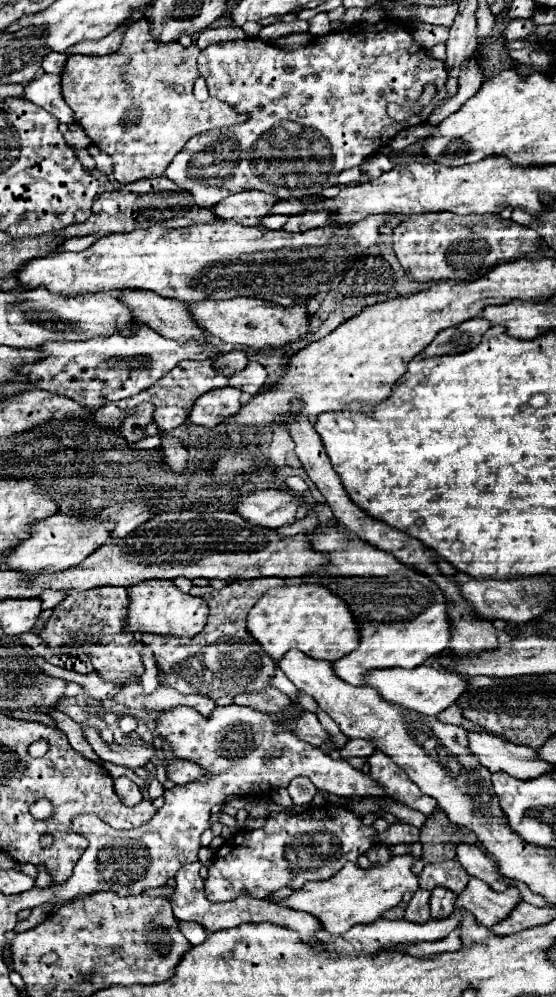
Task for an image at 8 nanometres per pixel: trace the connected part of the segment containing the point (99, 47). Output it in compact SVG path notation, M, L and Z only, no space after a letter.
M132 12L132 16L120 28L116 28L116 32L112 32L106 38L100 38L100 40L80 40L80 42L76 42L74 46L70 46L66 50L66 56L74 56L74 54L82 54L82 56L106 56L106 54L114 54L114 52L118 52L118 48L122 44L122 36L124 36L126 28L132 22L138 22L142 18L146 18L146 12Z

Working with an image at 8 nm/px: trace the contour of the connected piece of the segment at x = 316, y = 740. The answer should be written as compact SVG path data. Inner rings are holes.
M304 712L304 716L296 720L296 734L300 734L300 738L312 746L328 744L328 732L320 726L316 714L312 712Z

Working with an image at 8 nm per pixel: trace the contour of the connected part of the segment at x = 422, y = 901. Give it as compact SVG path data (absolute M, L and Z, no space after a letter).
M418 888L412 896L412 900L408 902L406 906L406 914L404 918L408 922L416 922L416 924L424 924L430 920L430 906L428 906L428 900L430 900L430 892L428 890L422 890Z

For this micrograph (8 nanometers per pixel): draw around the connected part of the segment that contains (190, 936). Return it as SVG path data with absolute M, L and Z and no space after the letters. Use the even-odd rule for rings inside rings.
M179 921L179 928L192 945L201 944L207 937L204 928L194 922Z

